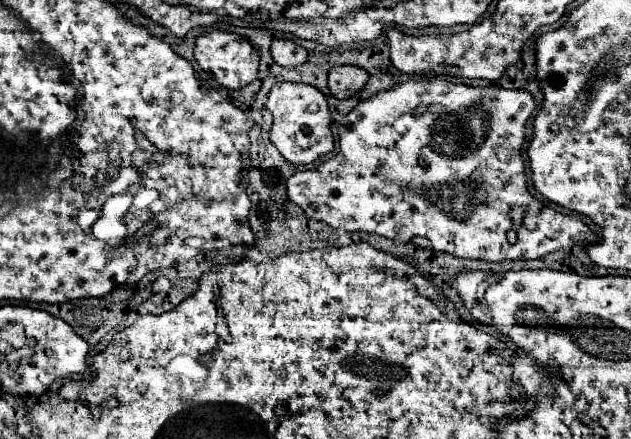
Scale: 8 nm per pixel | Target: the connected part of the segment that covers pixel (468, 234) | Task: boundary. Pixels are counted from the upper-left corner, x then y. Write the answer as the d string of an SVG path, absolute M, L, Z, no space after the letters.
M431 78L431 80L409 80L405 84L399 84L387 92L379 92L367 100L361 100L347 116L341 118L339 136L341 146L335 158L319 164L313 170L295 172L287 180L287 194L289 200L303 208L303 212L319 222L329 224L331 228L341 228L347 232L373 232L385 238L391 238L395 242L411 242L413 238L427 238L431 242L431 250L447 252L459 258L477 258L487 262L501 262L501 260L535 260L537 256L545 256L549 252L571 248L575 244L587 244L595 242L597 236L593 230L579 220L577 216L563 216L561 212L541 204L527 192L527 178L521 158L521 144L525 140L525 122L535 110L535 100L527 90L505 90L505 88L473 88L463 84L453 84L443 78Z

